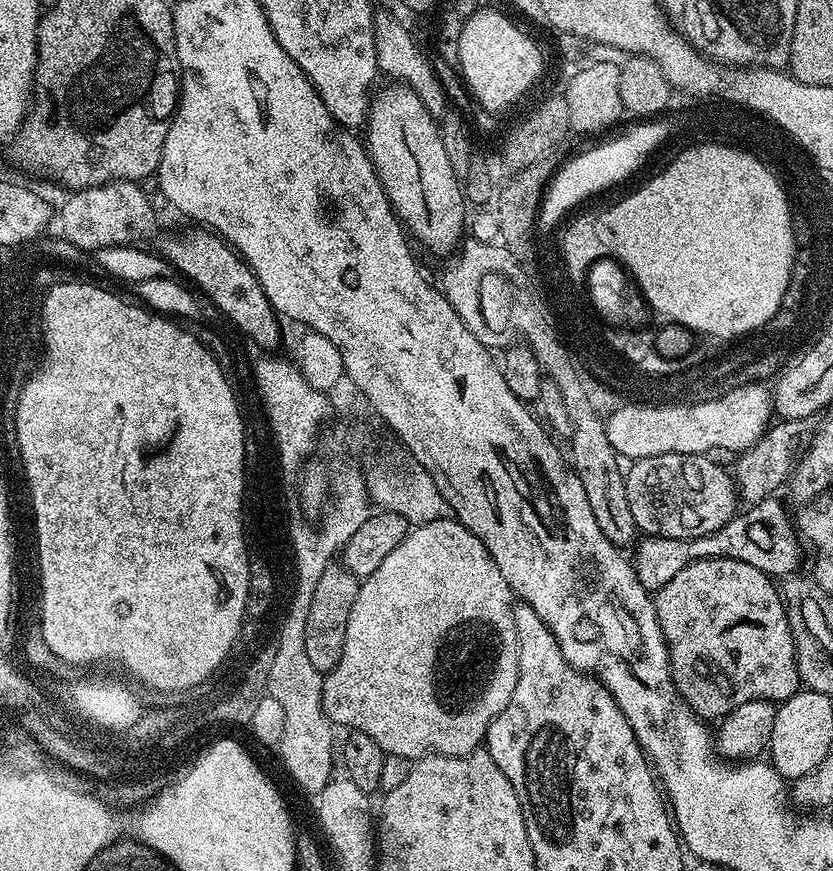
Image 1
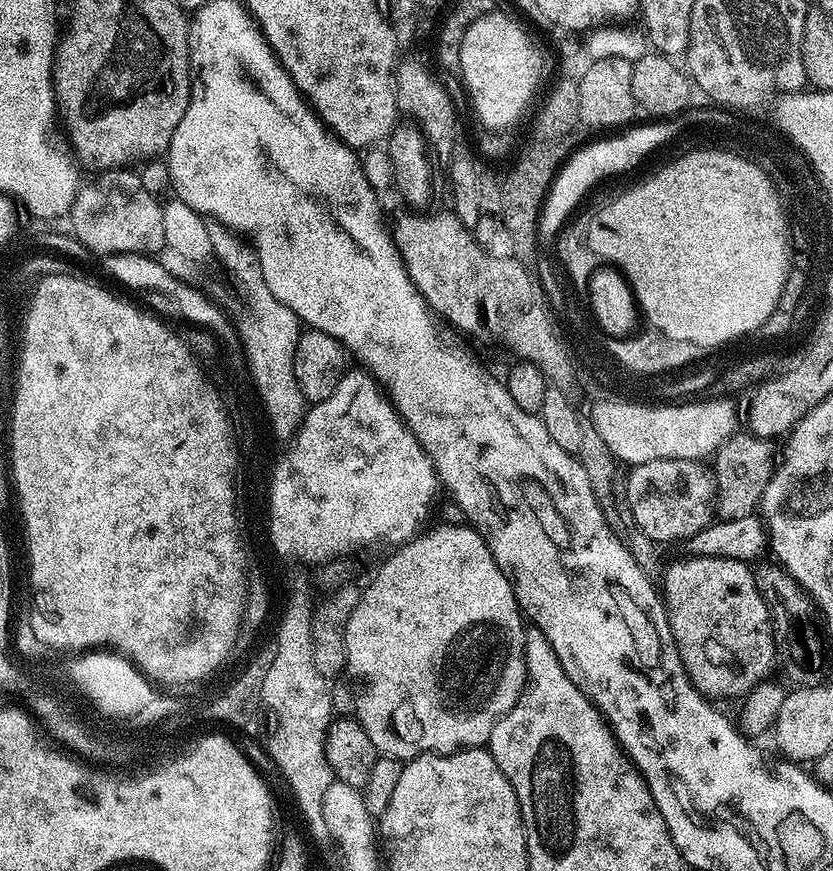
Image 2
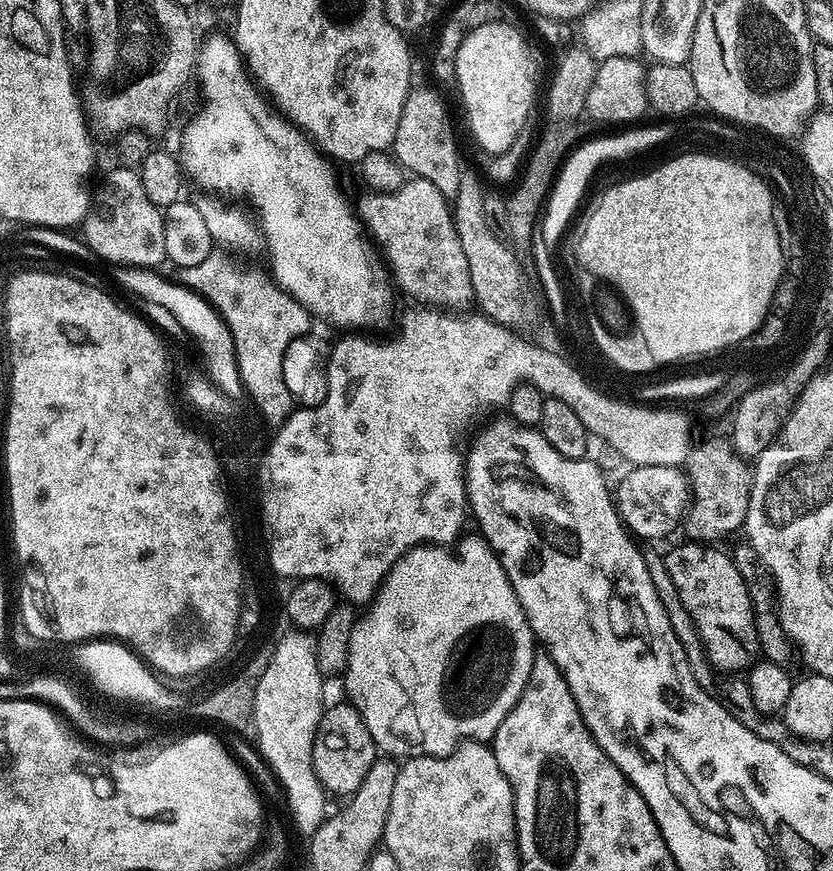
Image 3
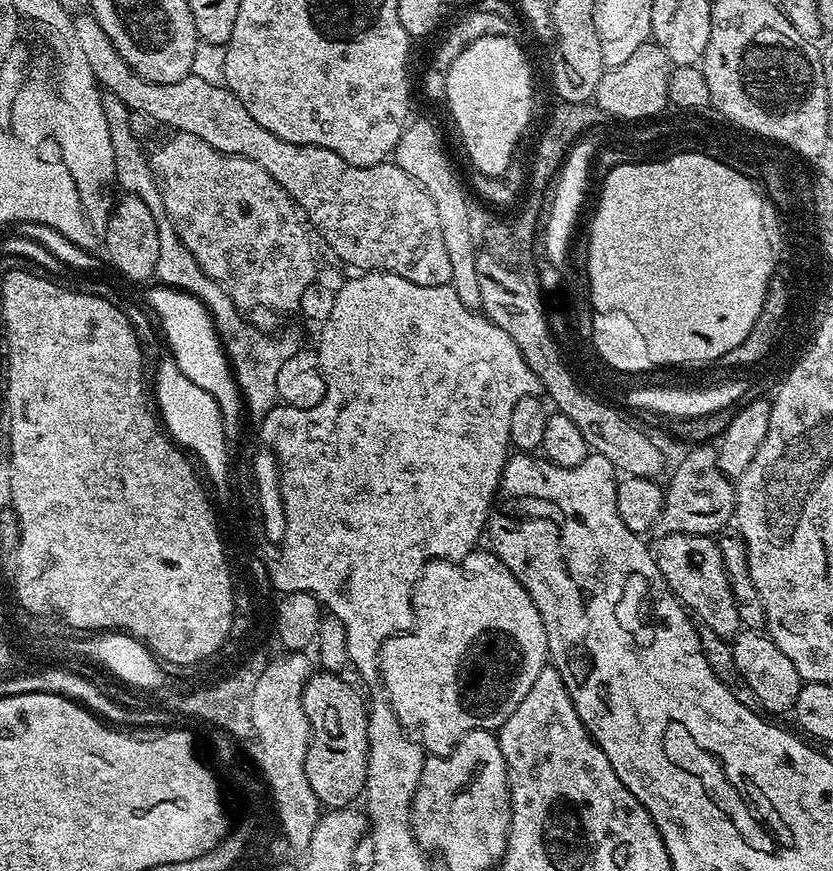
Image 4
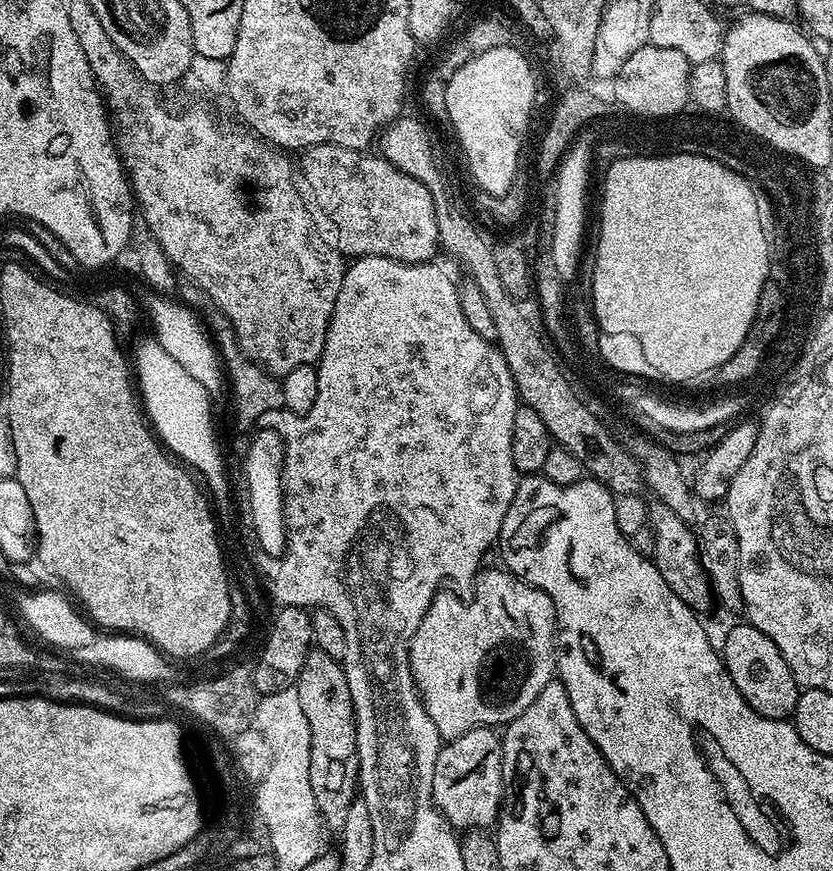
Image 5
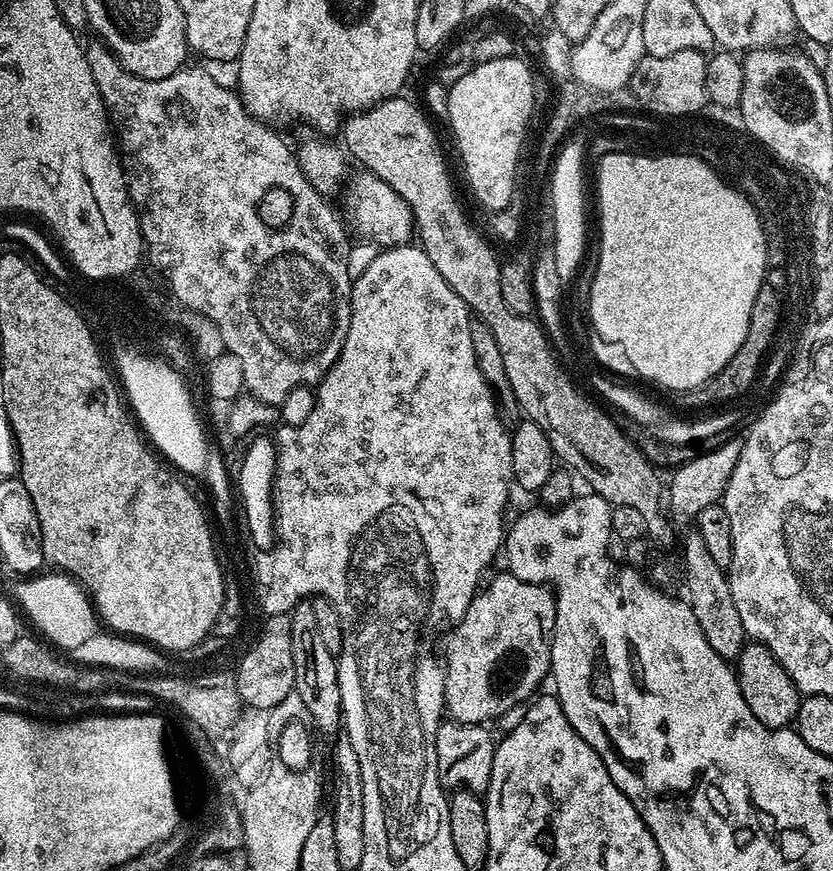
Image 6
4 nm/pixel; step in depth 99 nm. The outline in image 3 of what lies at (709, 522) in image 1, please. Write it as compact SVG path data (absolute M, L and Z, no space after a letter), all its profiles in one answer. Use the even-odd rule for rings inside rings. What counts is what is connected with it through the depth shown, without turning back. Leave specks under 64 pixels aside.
M638 465L627 470L629 472L621 478L620 485L615 485L614 488L616 512L620 515L620 521L624 523L625 528L641 541L660 540L663 536L670 535L675 528L679 529L689 508L688 477L685 473L679 467L670 466Z

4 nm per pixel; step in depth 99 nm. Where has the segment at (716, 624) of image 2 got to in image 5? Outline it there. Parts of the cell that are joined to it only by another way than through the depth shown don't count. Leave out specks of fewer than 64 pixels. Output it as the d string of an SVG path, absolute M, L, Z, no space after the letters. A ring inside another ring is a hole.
M655 498L647 501L648 523L652 529L653 550L651 559L655 560L666 586L686 602L696 613L704 614L708 607L713 607L712 585L708 581L704 563L700 560L700 541L697 533L682 522L670 507Z

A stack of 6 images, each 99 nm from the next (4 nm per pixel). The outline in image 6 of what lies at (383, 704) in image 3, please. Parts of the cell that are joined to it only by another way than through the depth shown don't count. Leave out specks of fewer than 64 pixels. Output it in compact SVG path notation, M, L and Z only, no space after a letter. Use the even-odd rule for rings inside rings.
M507 570L495 576L490 586L477 591L464 617L456 621L447 633L448 641L444 644L448 651L448 661L445 659L442 664L447 715L460 724L487 725L488 720L495 716L504 716L511 708L519 709L525 702L531 701L537 691L535 688L546 680L552 666L555 621L556 598L552 589L543 584L522 582L522 578L513 576Z

